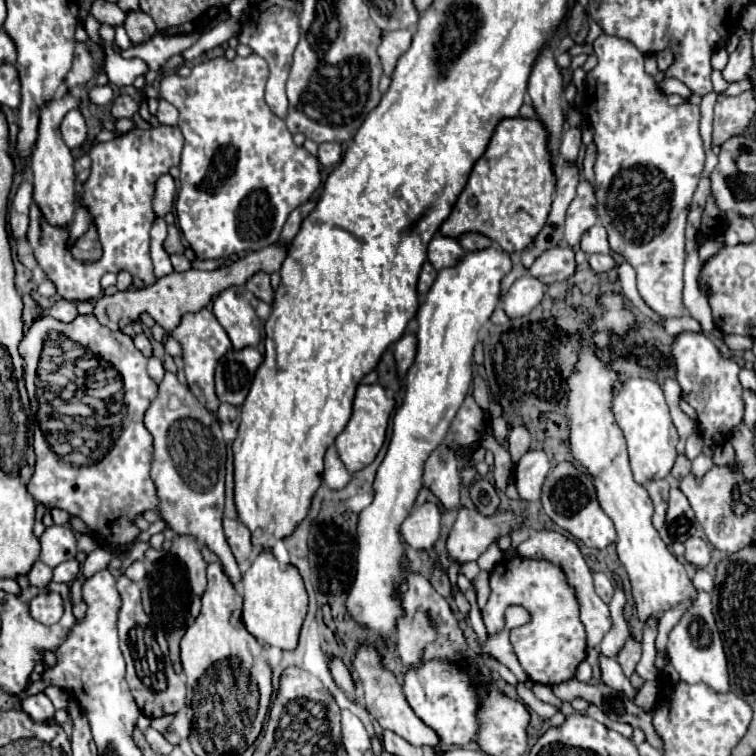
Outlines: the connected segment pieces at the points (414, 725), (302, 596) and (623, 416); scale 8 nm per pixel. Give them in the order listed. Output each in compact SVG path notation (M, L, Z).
M361 647L357 651L357 657L355 657L355 663L353 663L355 671L359 673L359 679L361 679L361 687L363 687L363 701L367 705L367 711L371 713L371 717L375 717L375 721L383 727L383 729L391 729L393 733L401 735L405 741L409 741L411 745L415 747L425 747L425 745L437 745L439 743L439 737L437 733L427 727L415 713L413 709L409 707L403 691L401 691L401 681L391 673L387 671L383 665L381 665L381 659L379 655L371 649L371 647Z
M261 551L251 569L243 573L243 623L247 631L263 645L293 651L299 643L299 631L307 615L307 593L295 567L283 571L271 551Z
M631 377L619 383L619 387L613 393L613 415L617 425L625 433L627 441L627 451L629 451L629 461L631 469L635 475L635 481L639 485L645 485L651 479L663 479L669 475L675 457L677 457L677 431L671 423L669 407L663 395L663 389L651 381L651 379L641 379L641 377Z

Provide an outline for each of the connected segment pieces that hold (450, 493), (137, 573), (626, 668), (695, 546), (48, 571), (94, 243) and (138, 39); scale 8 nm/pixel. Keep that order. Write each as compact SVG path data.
M443 443L439 445L425 463L423 473L425 487L447 507L459 509L459 469L457 469L457 455Z
M133 561L133 563L129 565L129 569L125 571L125 575L127 575L131 581L143 581L143 579L145 579L145 573L147 573L147 569L145 569L145 563L143 563L143 561Z
M629 637L627 643L625 643L625 647L621 649L621 653L617 655L617 661L623 667L623 673L627 677L631 677L631 673L635 671L635 665L637 665L639 659L641 659L641 643L635 641L633 637Z
M689 537L687 541L685 541L685 559L691 563L691 565L695 565L695 567L707 567L707 563L709 563L709 559L711 559L711 553L709 553L709 545L707 545L707 541L705 539L701 539L701 537Z
M35 561L33 569L29 571L27 577L29 577L31 585L35 585L35 587L39 587L39 589L45 589L45 587L49 585L51 577L53 577L53 569L47 567L43 561Z
M91 225L89 231L75 243L75 247L71 249L71 255L79 261L97 261L101 257L101 243L97 237L95 225Z
M129 11L123 27L125 27L133 45L141 45L157 33L157 27L155 27L153 19L149 15L145 15L143 11Z

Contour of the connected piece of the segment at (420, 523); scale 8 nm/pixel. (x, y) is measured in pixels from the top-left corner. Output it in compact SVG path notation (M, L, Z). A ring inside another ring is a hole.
M423 503L417 507L401 525L401 535L405 543L409 543L413 549L427 551L435 545L441 533L441 513L437 505Z

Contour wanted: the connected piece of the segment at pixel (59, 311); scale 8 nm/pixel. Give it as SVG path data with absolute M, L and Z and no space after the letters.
M59 299L53 303L53 309L49 307L47 311L49 315L53 315L53 319L57 321L63 321L63 323L69 323L77 317L77 309L75 309L75 303L73 301L67 301L67 299Z

